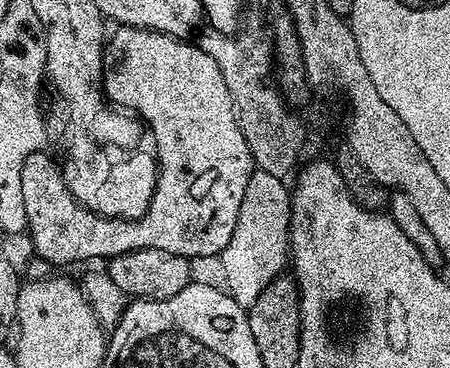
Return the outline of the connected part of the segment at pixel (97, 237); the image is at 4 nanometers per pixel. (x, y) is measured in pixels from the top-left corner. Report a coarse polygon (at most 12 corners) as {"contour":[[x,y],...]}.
{"contour":[[116,25],[103,93],[158,170],[139,218],[21,164],[34,257],[161,248],[214,259],[257,169],[225,76],[194,41]]}

